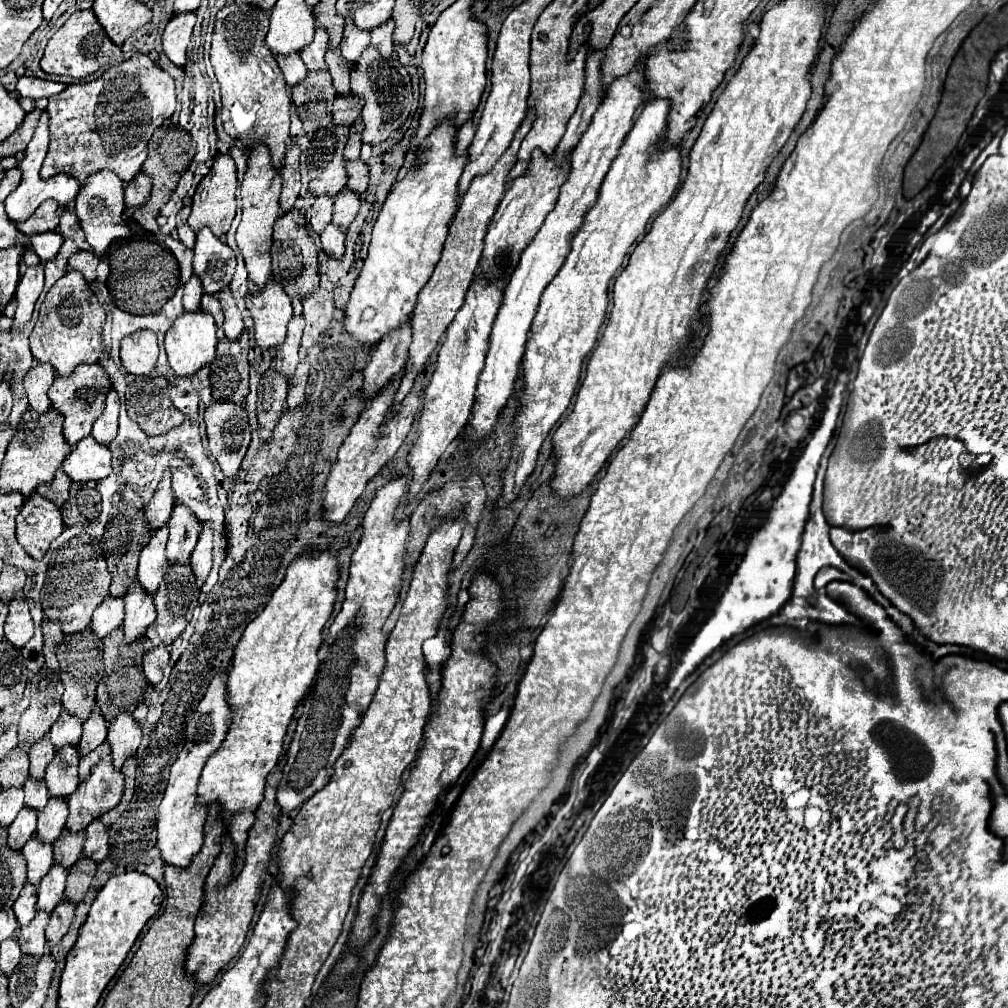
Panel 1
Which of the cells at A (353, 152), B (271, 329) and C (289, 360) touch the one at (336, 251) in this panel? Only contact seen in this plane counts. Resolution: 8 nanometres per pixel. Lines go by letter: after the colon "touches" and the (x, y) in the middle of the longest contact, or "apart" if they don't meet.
A: apart
B: apart
C: apart

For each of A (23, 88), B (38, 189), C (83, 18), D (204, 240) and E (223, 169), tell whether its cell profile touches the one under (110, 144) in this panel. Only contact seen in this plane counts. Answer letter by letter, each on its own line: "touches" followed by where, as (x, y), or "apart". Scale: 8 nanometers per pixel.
A: touches (59, 93)
B: touches (45, 156)
C: touches (114, 65)
D: apart
E: apart

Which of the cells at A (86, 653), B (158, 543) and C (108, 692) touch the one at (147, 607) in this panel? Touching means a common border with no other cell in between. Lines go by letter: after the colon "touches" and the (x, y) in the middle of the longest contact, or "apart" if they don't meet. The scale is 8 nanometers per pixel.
A: apart
B: touches (143, 589)
C: touches (124, 638)

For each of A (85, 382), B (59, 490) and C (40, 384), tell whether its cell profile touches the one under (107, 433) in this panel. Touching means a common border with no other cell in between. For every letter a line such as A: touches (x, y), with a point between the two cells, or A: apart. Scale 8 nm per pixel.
A: touches (101, 413)
B: apart
C: apart

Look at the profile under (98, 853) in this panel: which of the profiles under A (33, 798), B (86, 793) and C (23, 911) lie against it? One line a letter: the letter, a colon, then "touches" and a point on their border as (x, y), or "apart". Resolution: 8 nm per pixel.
A: apart
B: touches (89, 823)
C: apart

